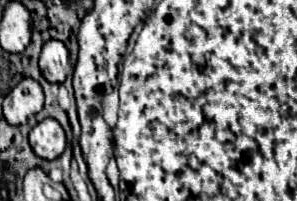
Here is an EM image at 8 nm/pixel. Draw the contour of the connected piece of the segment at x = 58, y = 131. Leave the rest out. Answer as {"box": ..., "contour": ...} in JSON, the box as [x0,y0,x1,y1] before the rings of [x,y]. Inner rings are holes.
{"box":[29,118,67,160],"contour":[[[47,118],[31,130],[29,144],[39,158],[55,160],[63,154],[67,140],[65,140],[65,132],[63,132],[61,124],[53,118]]]}

